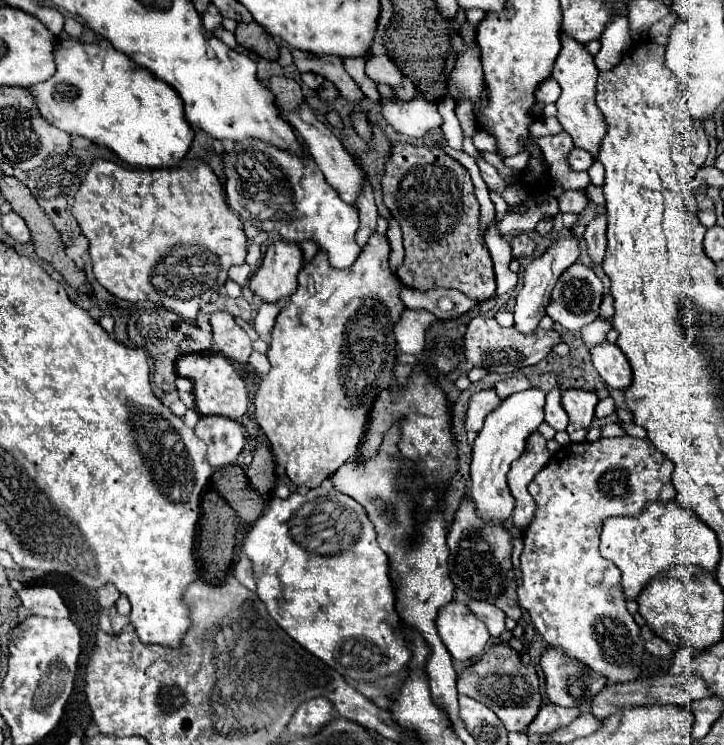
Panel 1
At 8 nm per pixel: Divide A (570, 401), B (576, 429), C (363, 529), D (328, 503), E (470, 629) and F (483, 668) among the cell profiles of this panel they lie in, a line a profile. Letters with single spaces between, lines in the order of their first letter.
A B
C D
E
F

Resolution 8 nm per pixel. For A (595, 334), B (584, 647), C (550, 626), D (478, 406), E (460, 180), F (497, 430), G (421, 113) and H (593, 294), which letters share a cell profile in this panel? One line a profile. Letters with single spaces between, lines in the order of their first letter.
A
B C
D
E
F
G
H

